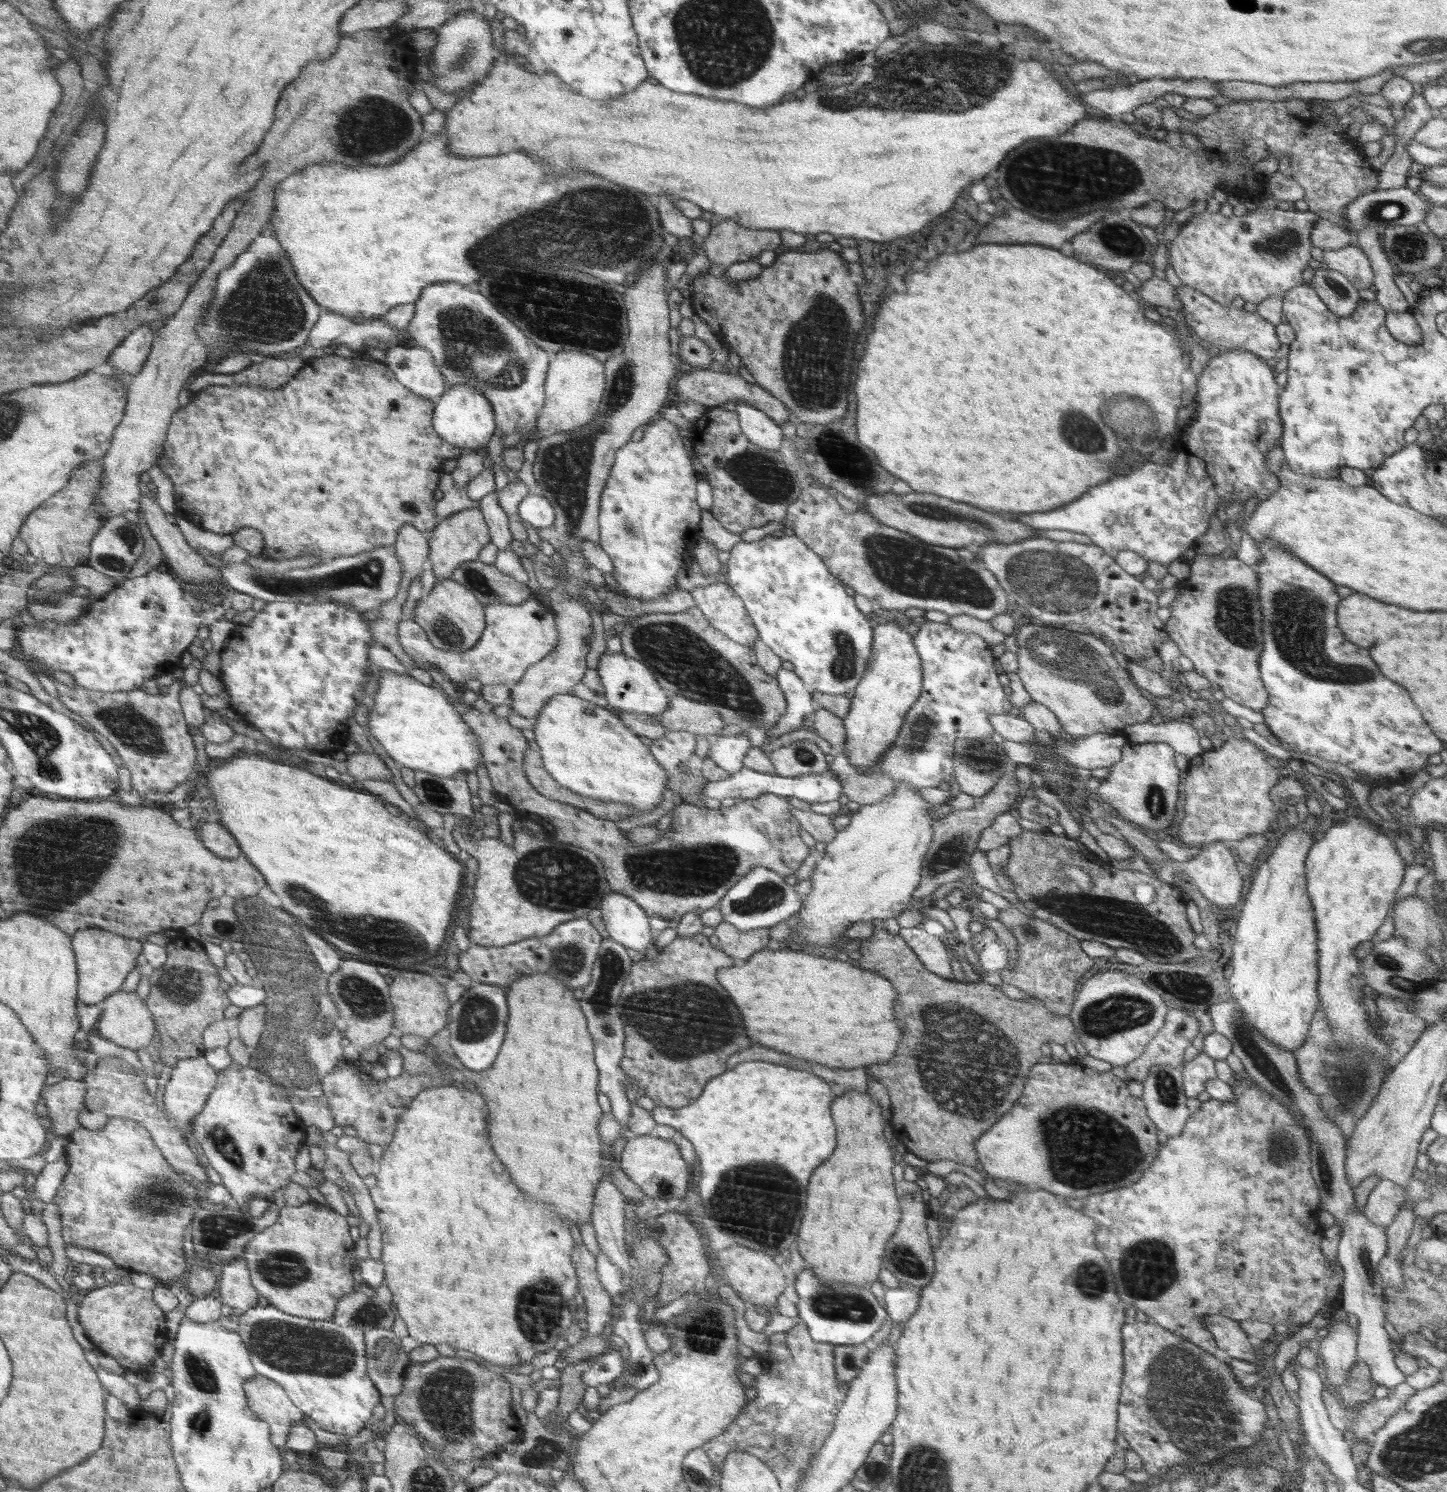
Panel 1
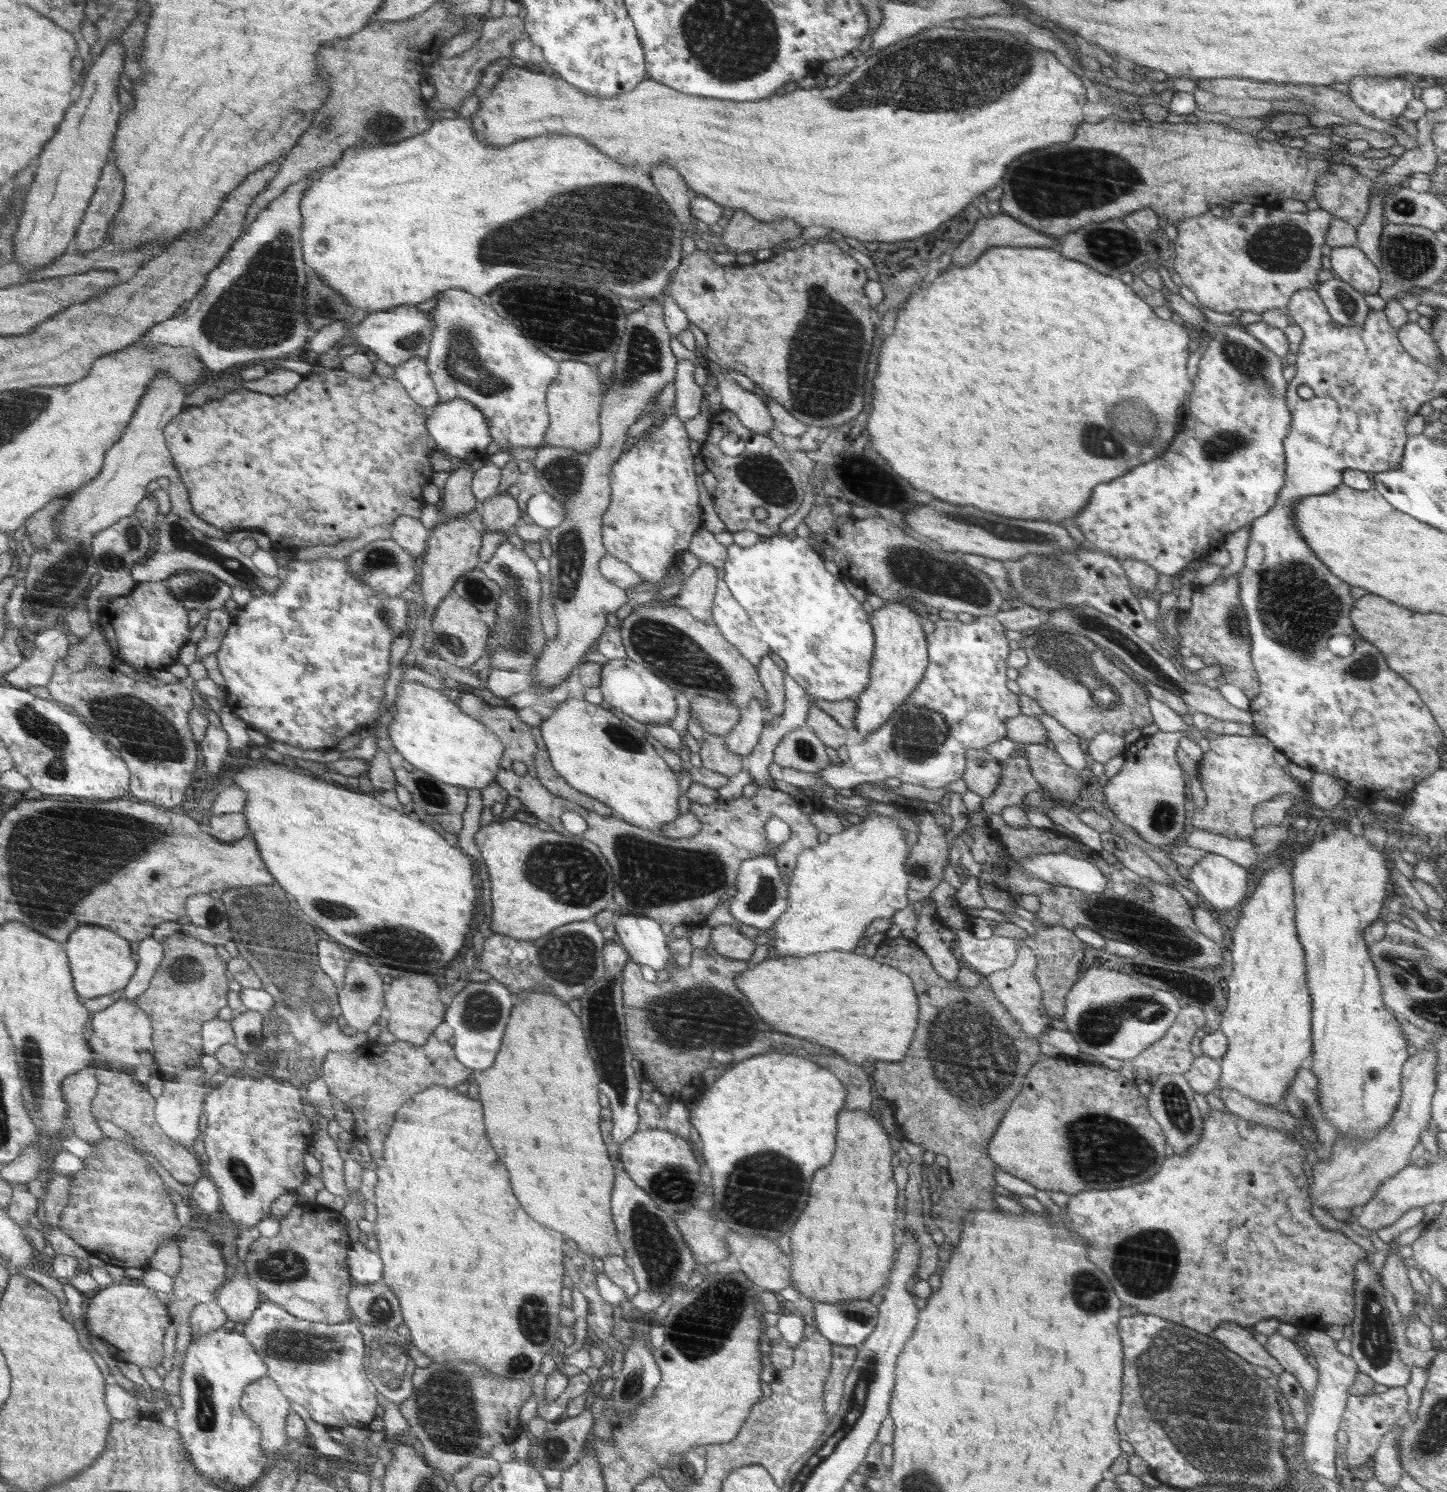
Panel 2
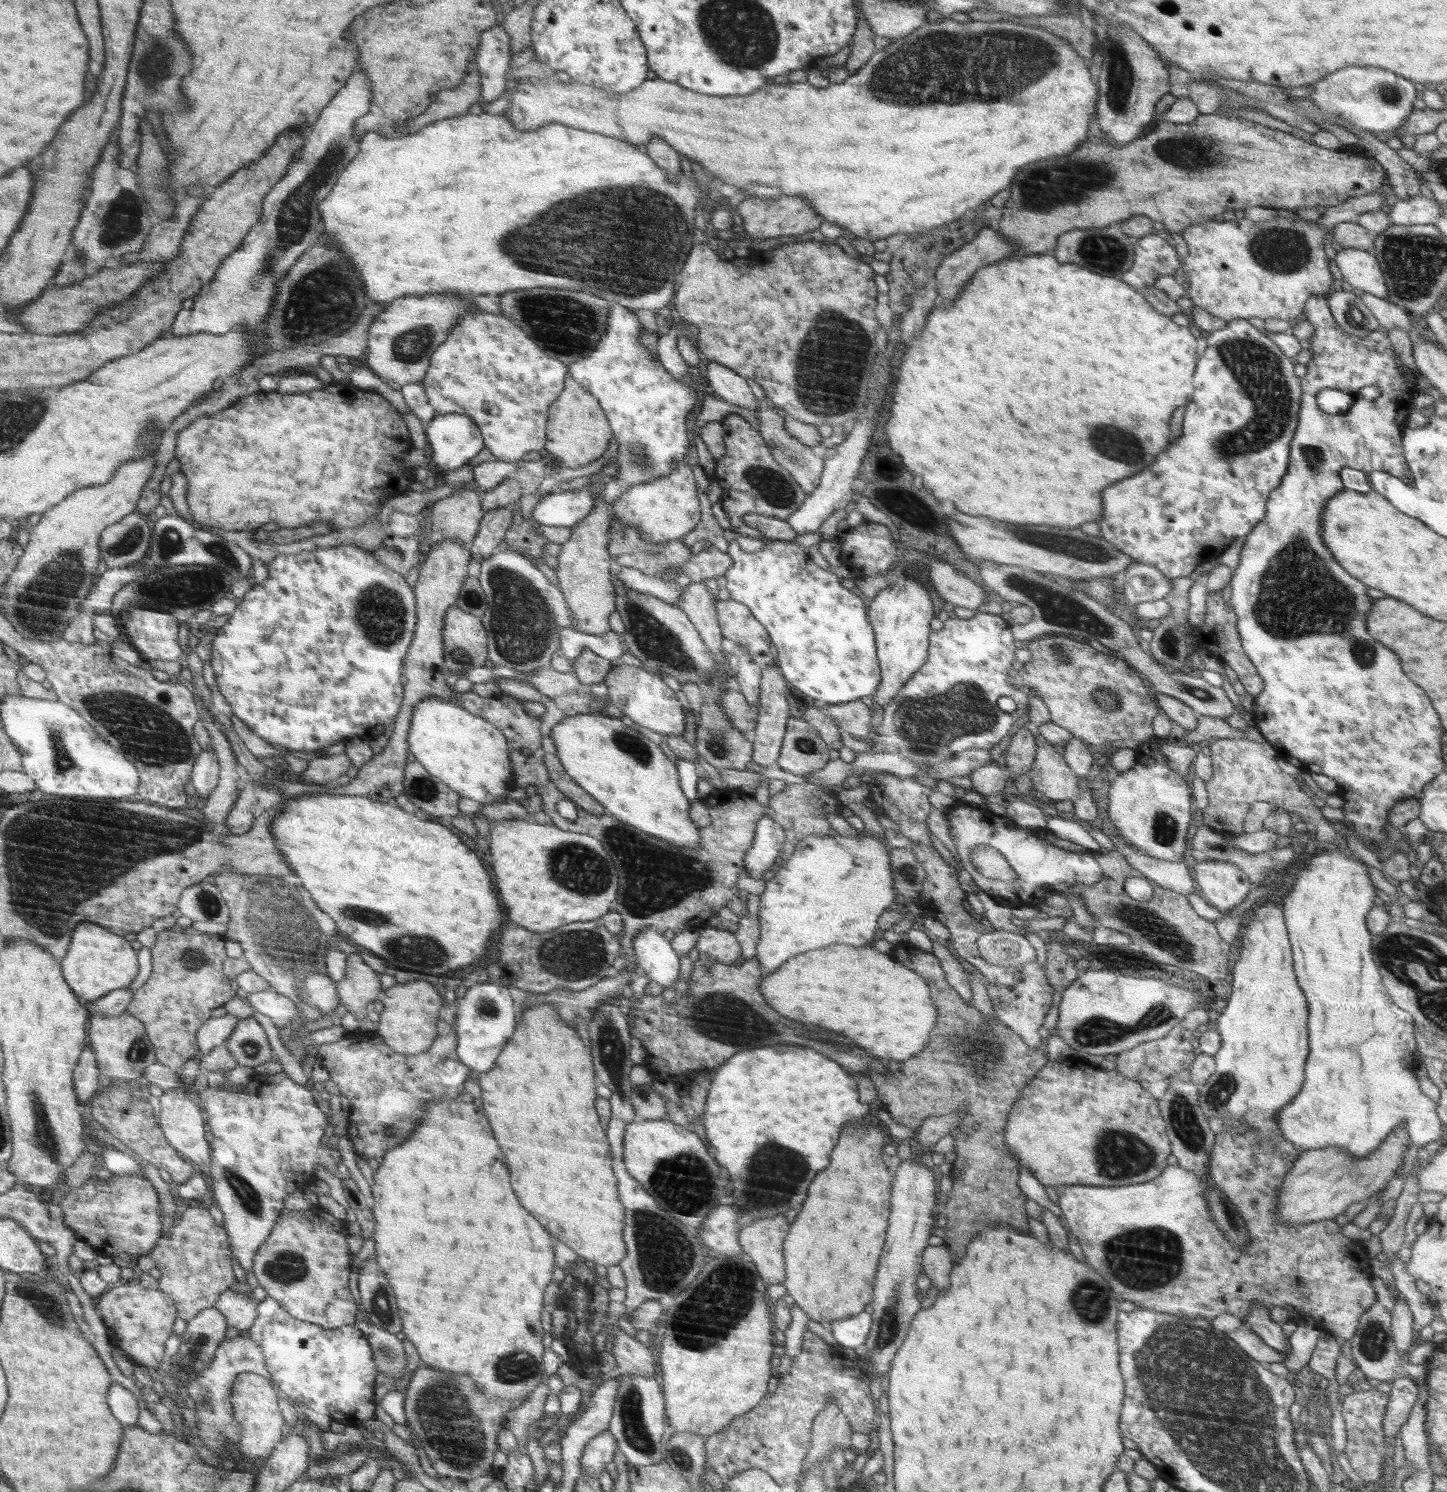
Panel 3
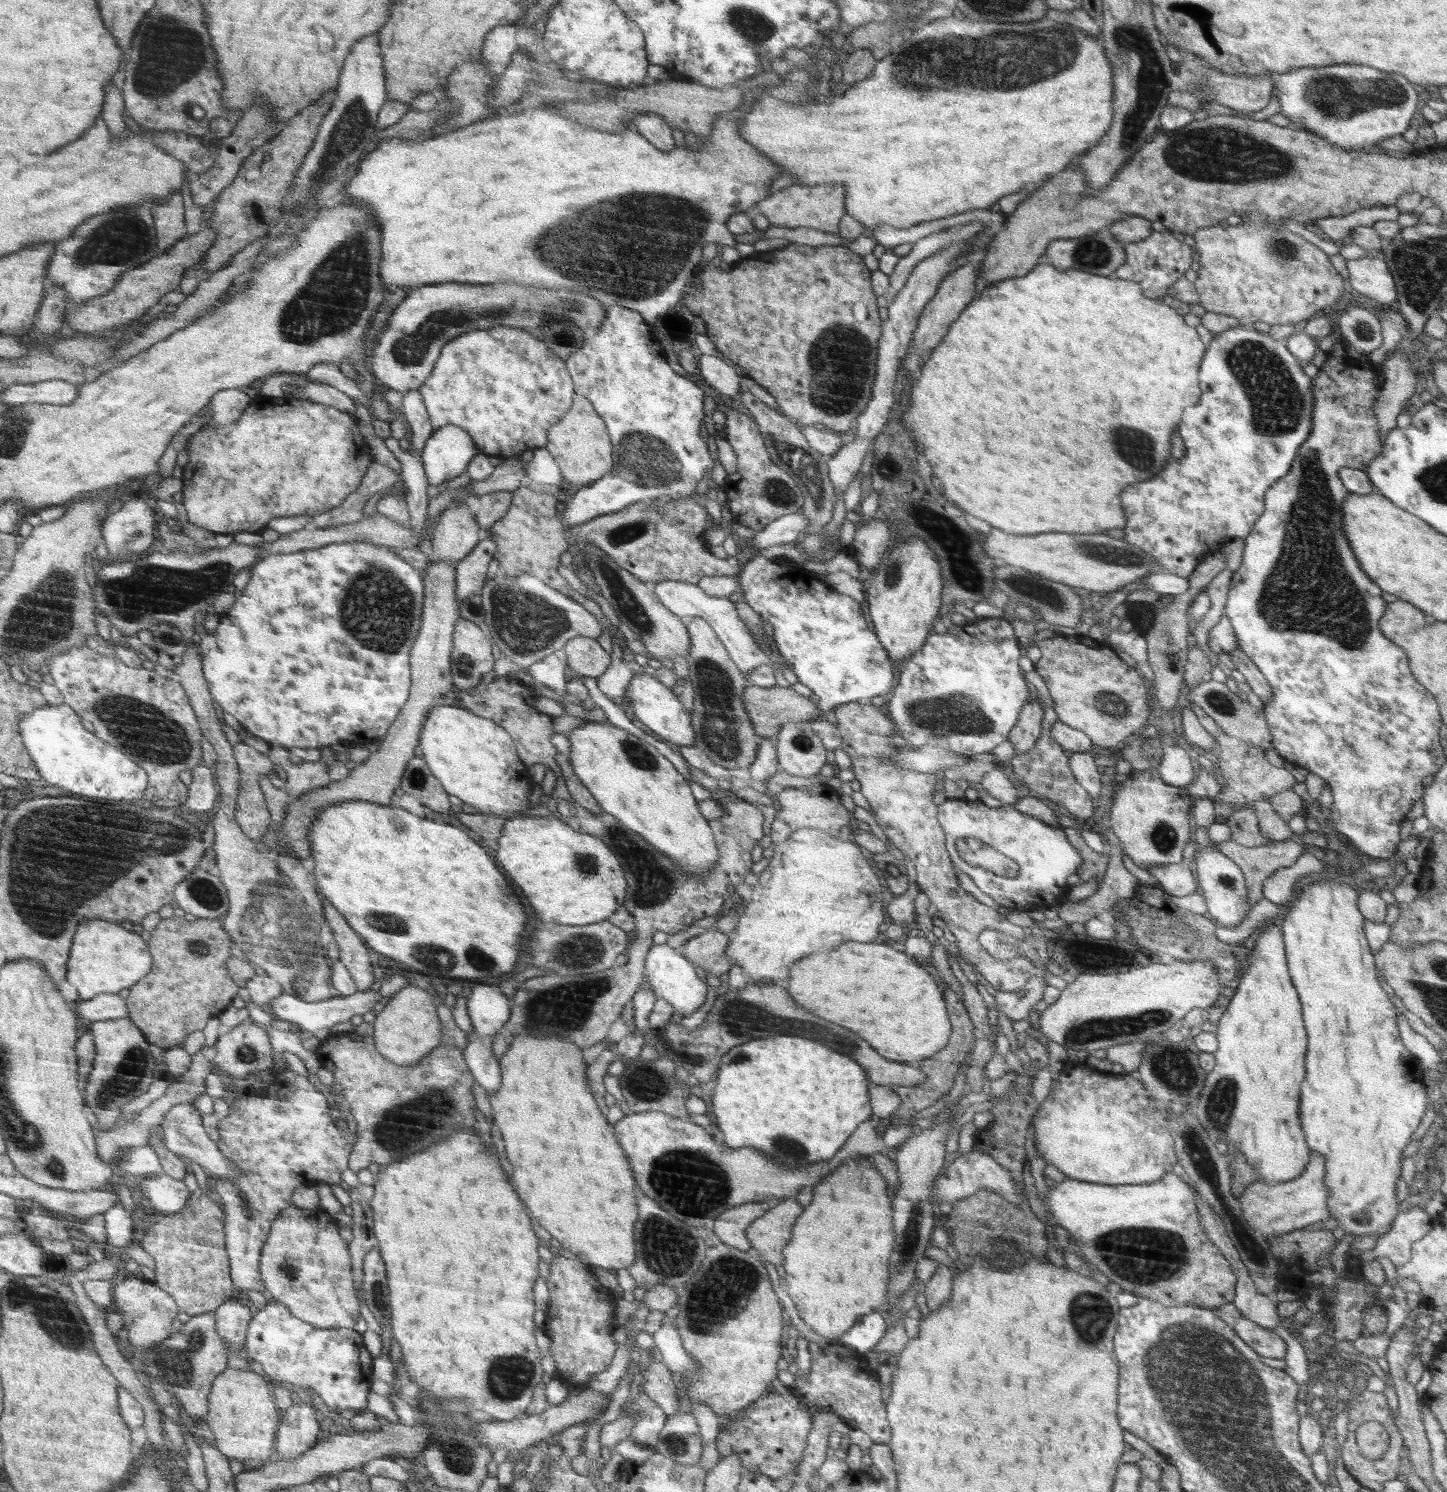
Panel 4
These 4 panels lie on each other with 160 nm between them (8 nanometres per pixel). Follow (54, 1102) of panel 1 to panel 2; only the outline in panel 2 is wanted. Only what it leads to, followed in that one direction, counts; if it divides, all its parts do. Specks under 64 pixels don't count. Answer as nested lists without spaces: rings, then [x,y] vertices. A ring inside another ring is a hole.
[[[98,1064],[69,1076],[63,1084],[63,1091],[71,1110],[67,1118],[71,1123],[70,1133],[95,1143],[109,1139],[93,1113],[93,1100],[99,1091],[100,1081],[96,1072]]]

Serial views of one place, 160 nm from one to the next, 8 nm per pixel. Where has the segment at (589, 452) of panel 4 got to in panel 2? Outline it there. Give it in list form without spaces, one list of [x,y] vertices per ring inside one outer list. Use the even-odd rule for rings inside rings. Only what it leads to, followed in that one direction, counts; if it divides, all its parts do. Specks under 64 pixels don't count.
[[[560,362],[558,376],[548,386],[546,408],[549,415],[548,430],[544,441],[546,445],[572,448],[580,453],[590,452],[602,439],[602,412],[604,390],[600,376],[582,362]]]

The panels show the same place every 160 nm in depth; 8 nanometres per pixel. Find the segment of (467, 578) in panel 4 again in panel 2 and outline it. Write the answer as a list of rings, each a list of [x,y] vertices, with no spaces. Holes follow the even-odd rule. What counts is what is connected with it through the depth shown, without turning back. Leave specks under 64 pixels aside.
[[[499,492],[479,507],[480,516],[483,518],[484,529],[480,532],[497,532],[498,530],[513,530],[521,523],[521,512],[517,500],[508,492]]]

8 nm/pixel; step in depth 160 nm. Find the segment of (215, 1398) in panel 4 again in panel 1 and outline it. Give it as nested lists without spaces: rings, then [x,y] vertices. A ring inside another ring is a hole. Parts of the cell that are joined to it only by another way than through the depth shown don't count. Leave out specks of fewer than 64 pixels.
[[[257,1374],[245,1381],[243,1388],[248,1388],[247,1403],[252,1404],[251,1410],[255,1412],[256,1416],[263,1421],[267,1421],[270,1425],[272,1441],[277,1447],[282,1447],[284,1442],[288,1440],[291,1428],[296,1423],[302,1422],[306,1414],[300,1407],[296,1408],[296,1404],[287,1395],[286,1390],[283,1389],[282,1385],[277,1384],[275,1380],[270,1380],[261,1374]]]

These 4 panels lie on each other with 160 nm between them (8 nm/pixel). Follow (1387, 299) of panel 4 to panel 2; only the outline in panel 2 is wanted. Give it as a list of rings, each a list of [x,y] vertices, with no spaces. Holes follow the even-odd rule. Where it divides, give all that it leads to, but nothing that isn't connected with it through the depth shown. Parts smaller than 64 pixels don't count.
[[[1333,248],[1329,258],[1334,276],[1363,294],[1378,294],[1382,284],[1381,272],[1359,248]]]

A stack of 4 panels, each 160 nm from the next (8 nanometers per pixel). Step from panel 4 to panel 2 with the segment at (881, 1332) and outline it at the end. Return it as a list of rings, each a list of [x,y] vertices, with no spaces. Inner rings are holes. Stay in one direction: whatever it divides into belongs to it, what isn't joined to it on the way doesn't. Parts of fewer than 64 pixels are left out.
[[[814,1300],[816,1329],[835,1345],[864,1343],[878,1326],[878,1307],[869,1300],[849,1300],[828,1304]]]

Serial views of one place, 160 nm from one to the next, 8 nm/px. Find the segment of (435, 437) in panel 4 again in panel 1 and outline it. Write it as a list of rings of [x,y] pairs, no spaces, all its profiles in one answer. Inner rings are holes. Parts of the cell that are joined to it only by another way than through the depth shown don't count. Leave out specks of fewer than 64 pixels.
[[[468,386],[447,388],[447,390],[437,399],[435,409],[435,419],[432,424],[436,428],[436,433],[447,441],[448,444],[456,448],[480,448],[486,446],[490,436],[494,434],[495,412],[491,402],[478,389]]]

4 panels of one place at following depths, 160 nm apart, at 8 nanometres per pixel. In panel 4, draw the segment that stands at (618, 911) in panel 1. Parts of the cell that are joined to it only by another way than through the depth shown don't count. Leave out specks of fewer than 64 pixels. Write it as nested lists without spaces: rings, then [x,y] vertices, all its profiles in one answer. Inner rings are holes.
[[[666,943],[652,944],[647,952],[644,967],[647,986],[654,990],[658,998],[667,1000],[681,1019],[698,1010],[706,998],[706,984],[698,978],[694,970],[696,967],[692,961],[688,962],[687,957]]]

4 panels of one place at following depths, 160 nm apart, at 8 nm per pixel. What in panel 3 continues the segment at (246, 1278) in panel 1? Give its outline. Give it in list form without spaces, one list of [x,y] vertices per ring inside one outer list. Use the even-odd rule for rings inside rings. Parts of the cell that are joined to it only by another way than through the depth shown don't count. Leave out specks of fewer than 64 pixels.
[[[244,1289],[239,1292],[223,1292],[216,1300],[215,1307],[226,1317],[228,1326],[235,1326],[240,1332],[248,1331],[254,1323],[254,1318],[257,1318],[256,1302],[252,1300],[252,1294],[244,1293]]]

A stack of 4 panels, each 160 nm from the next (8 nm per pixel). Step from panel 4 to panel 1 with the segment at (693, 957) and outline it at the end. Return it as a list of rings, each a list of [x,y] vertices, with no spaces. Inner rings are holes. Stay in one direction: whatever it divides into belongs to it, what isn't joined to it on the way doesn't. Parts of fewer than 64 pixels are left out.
[[[724,920],[714,929],[720,941],[718,948],[742,961],[766,948],[770,940],[770,928],[738,930]]]

